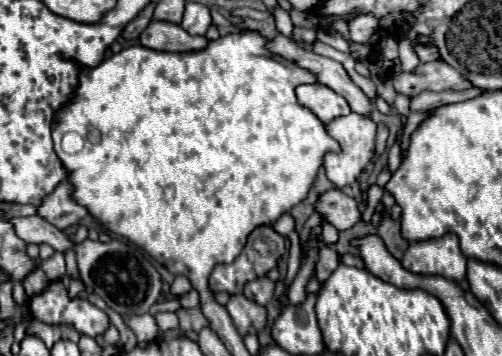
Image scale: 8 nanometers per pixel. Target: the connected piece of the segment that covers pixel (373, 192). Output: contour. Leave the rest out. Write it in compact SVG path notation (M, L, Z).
M376 184L370 186L368 190L368 198L366 201L366 209L362 215L362 218L366 222L370 222L372 215L375 211L376 205L384 193L384 189L380 188Z

